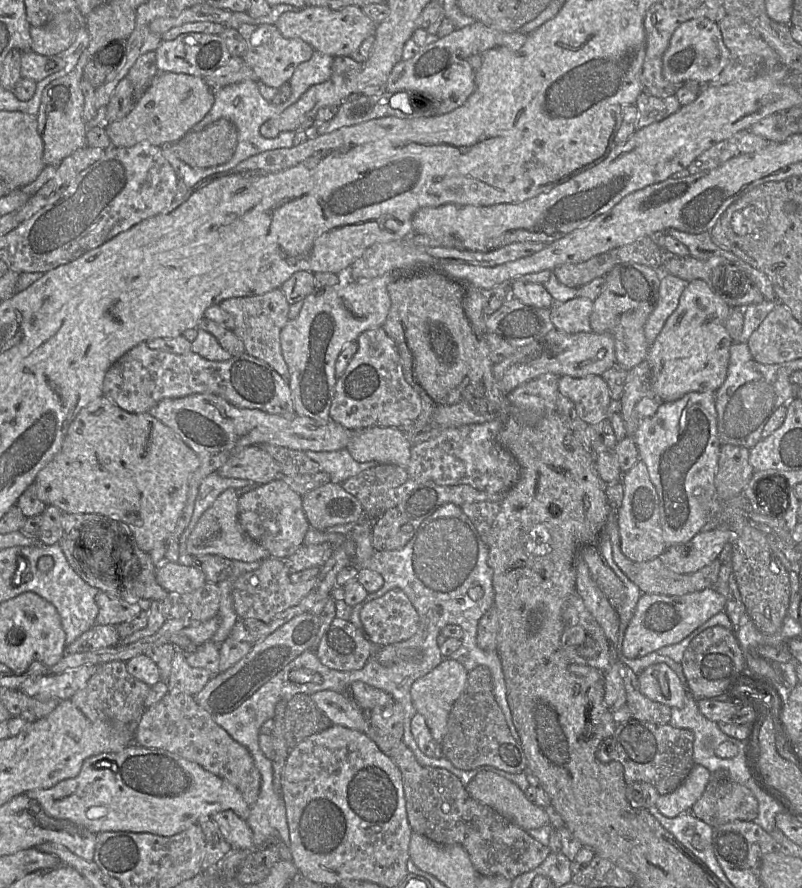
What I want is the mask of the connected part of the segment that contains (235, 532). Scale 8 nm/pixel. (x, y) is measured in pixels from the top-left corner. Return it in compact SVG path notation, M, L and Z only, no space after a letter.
M226 489L204 512L186 542L187 552L191 556L219 555L243 562L263 561L270 556L269 551L250 538L242 528L238 516L239 497L236 489Z

